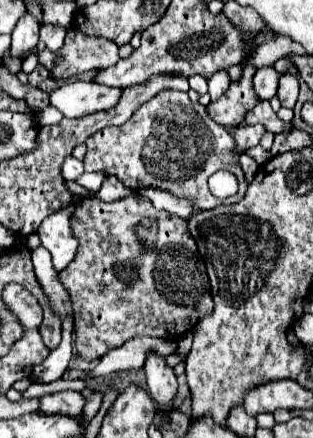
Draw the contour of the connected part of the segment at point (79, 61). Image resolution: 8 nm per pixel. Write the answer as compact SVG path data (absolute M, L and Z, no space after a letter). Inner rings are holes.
M70 27L60 51L52 53L44 49L38 55L38 65L46 67L52 79L68 79L92 69L112 67L118 59L118 45L112 45L108 39L84 35L76 27ZM56 57L62 57L62 61L54 63Z

